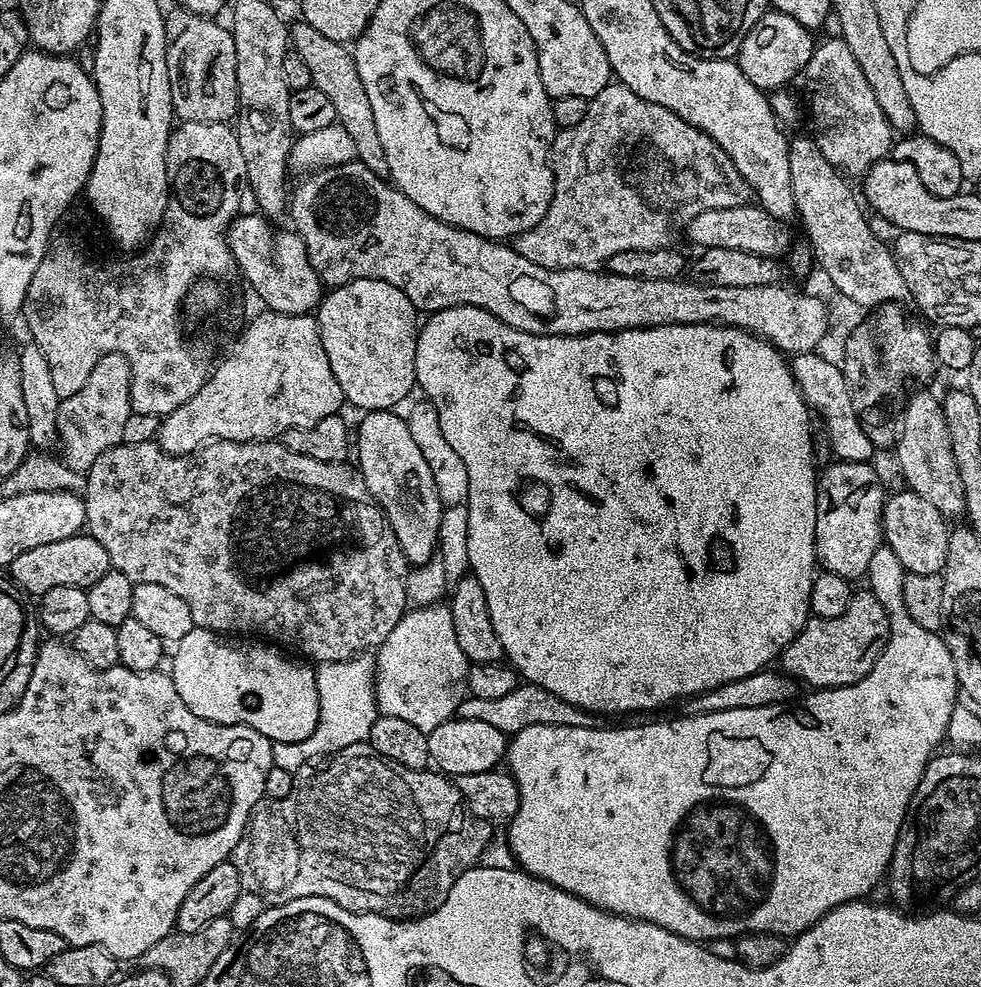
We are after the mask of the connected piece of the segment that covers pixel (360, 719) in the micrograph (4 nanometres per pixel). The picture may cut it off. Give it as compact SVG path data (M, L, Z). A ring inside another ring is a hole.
M361 654L333 664L320 664L315 673L320 713L318 726L314 726L314 734L310 734L310 738L302 738L302 742L273 743L272 746L273 765L293 774L303 764L311 764L313 760L319 760L322 756L331 756L346 746L365 743L378 715L376 662L371 655Z

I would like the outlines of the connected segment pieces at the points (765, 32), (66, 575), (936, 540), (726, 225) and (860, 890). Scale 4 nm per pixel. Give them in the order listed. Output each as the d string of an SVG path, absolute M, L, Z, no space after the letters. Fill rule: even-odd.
M775 10L764 13L756 25L746 34L738 53L738 63L742 74L754 82L754 86L761 90L783 89L787 80L799 77L810 62L814 47L813 33L803 28L790 14L782 14Z
M77 534L62 538L62 542L46 542L46 546L34 546L34 550L18 554L10 565L10 573L22 591L39 598L54 590L54 586L74 586L86 590L111 568L112 563L102 542L87 534Z
M903 490L897 496L889 495L884 505L883 539L887 547L898 554L905 573L934 574L943 573L948 557L949 521L926 498L911 490Z
M745 202L738 208L715 208L698 213L686 225L689 238L701 244L704 250L712 247L737 248L758 256L780 258L784 251L787 253L793 247L792 236L787 228L789 225L777 222L766 209L751 203Z
M906 615L902 618L900 636L888 633L887 648L882 650L876 665L863 678L841 688L809 691L805 700L800 698L795 702L758 706L756 709L722 710L704 715L684 714L681 720L640 724L637 728L532 725L517 732L511 737L506 753L507 771L516 780L520 792L520 805L507 825L508 844L516 855L515 863L528 875L549 880L554 886L582 898L596 908L613 912L616 916L629 916L631 920L649 920L685 940L697 942L731 941L739 937L742 932L740 892L748 896L752 888L765 887L764 897L745 914L744 924L748 927L745 929L749 933L771 932L773 936L785 938L799 936L832 909L867 897L885 879L910 798L928 761L937 751L936 743L947 737L951 712L958 705L952 651L937 633L922 630L922 626L908 628L909 619ZM764 832L772 843L772 877L769 880L764 873Z

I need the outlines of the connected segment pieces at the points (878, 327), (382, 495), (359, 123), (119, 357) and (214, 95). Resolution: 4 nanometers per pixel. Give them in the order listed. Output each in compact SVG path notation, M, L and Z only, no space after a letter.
M900 302L880 305L870 319L857 325L851 334L853 341L873 340L876 343L876 356L864 360L865 384L858 392L861 428L876 450L895 449L900 441L908 380L928 380L936 368L936 348L932 345L931 334L914 317L907 316L904 307Z
M368 410L363 413L360 425L354 428L354 460L364 476L370 494L377 504L384 509L385 518L392 523L394 534L402 546L402 554L408 559L409 565L425 564L433 559L437 551L436 539L438 526L444 513L445 506L440 503L438 486L435 485L430 465L422 456L413 435L408 429L407 419L403 415L395 416L392 410Z
M303 22L291 25L290 44L304 59L306 66L310 66L312 87L329 96L336 111L336 123L346 130L346 134L350 134L350 138L354 138L356 159L370 170L387 173L386 150L382 150L382 138L378 138L378 126L374 126L374 110L370 107L370 98L366 98L366 86L362 86L362 78L358 78L358 66L351 51L341 41L326 38L326 34L318 34L314 26Z
M120 352L106 354L98 358L94 370L90 370L90 378L86 378L83 386L61 399L56 419L56 435L61 452L59 455L66 466L70 466L75 472L87 473L89 466L100 455L121 443L126 418L133 413L131 381L132 367L127 358Z
M173 7L164 18L164 33L168 39L166 66L170 78L172 111L177 121L225 123L237 115L240 107L238 74L236 73L236 43L231 31L219 24L219 19L187 12Z

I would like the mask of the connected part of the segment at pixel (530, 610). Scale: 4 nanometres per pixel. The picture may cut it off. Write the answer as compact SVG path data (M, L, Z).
M459 304L433 312L423 321L416 337L416 383L421 392L435 405L440 418L442 433L450 446L466 464L469 475L468 510L468 567L471 575L478 578L486 593L486 606L490 606L490 622L494 622L494 634L502 642L507 663L527 683L537 684L543 690L556 694L585 711L602 712L652 712L671 700L685 698L710 691L720 684L746 678L755 672L765 671L768 664L777 659L795 637L800 635L810 619L810 586L818 571L816 554L816 486L818 469L812 461L810 407L792 374L785 353L761 336L753 336L740 328L725 328L722 324L655 324L652 328L624 328L620 332L590 332L586 336L535 336L502 322L485 308Z

